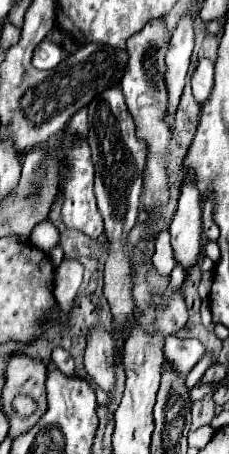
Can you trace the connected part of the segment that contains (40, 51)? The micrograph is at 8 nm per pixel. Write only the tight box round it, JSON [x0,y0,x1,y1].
[31,37,65,69]

